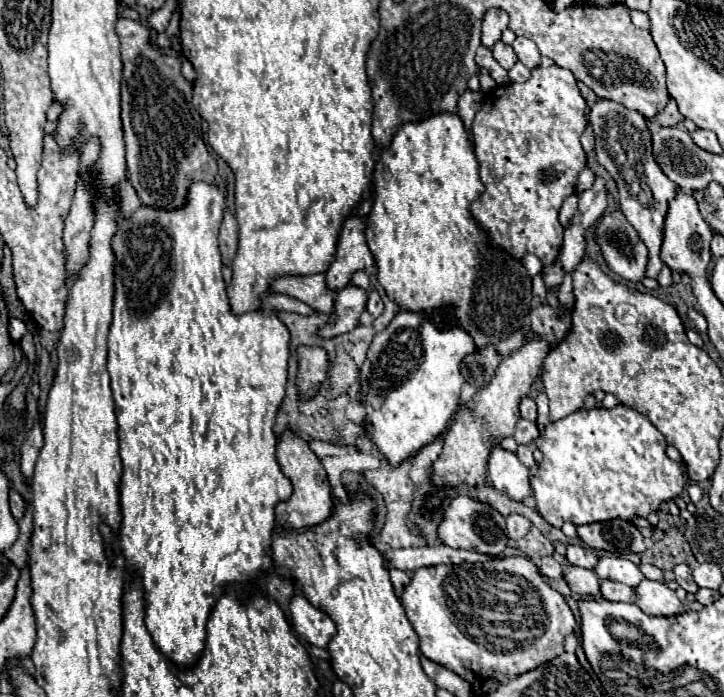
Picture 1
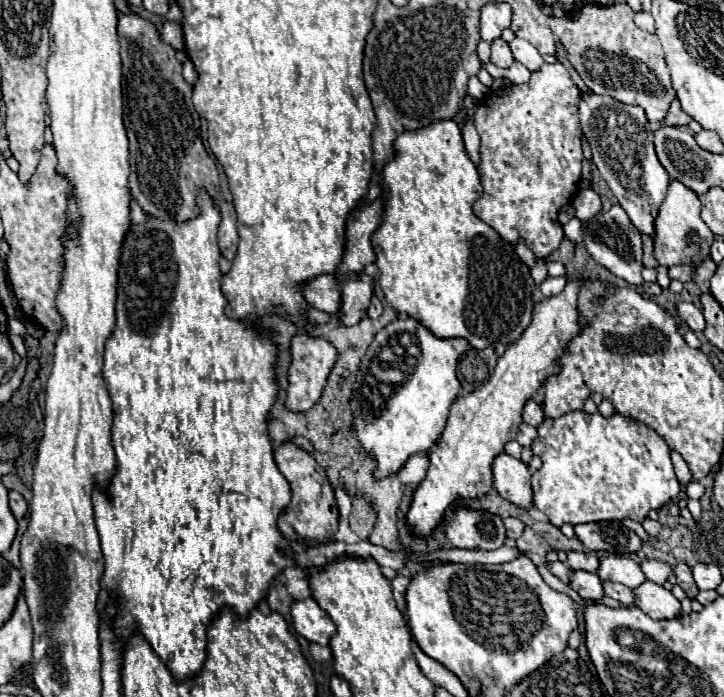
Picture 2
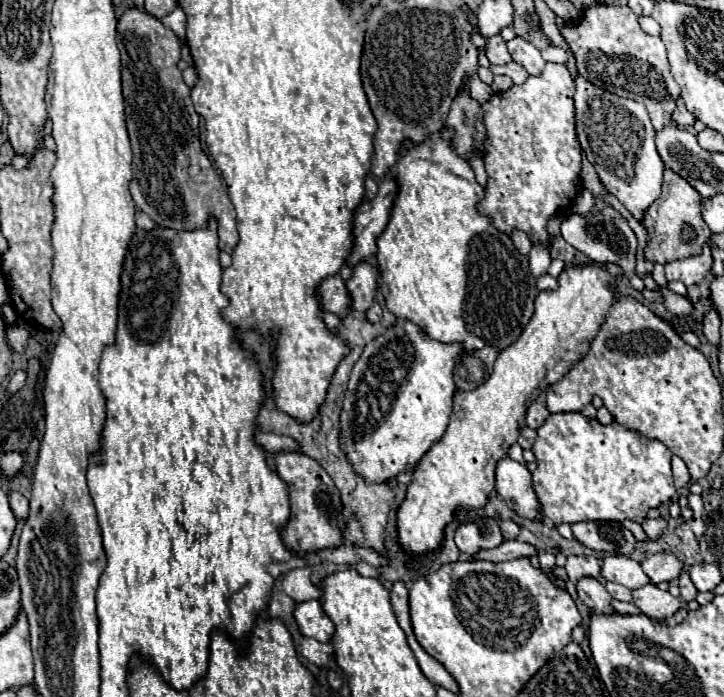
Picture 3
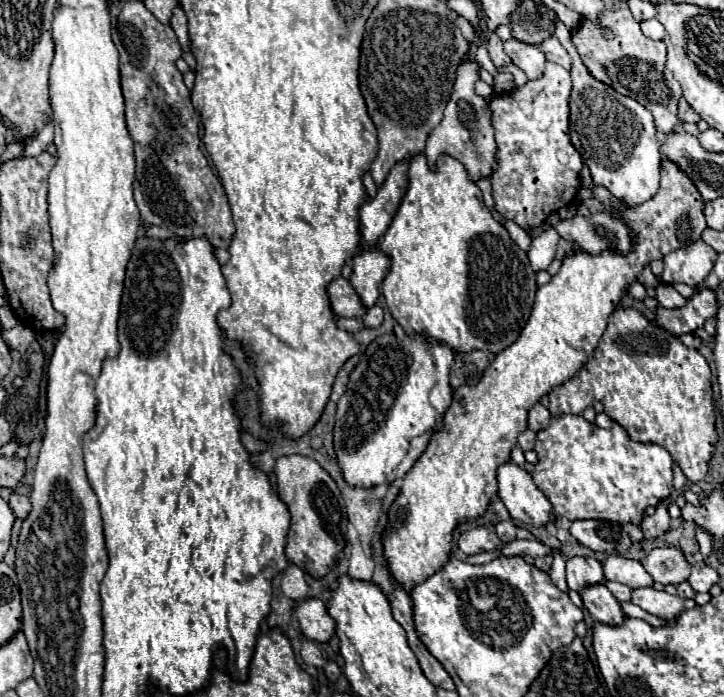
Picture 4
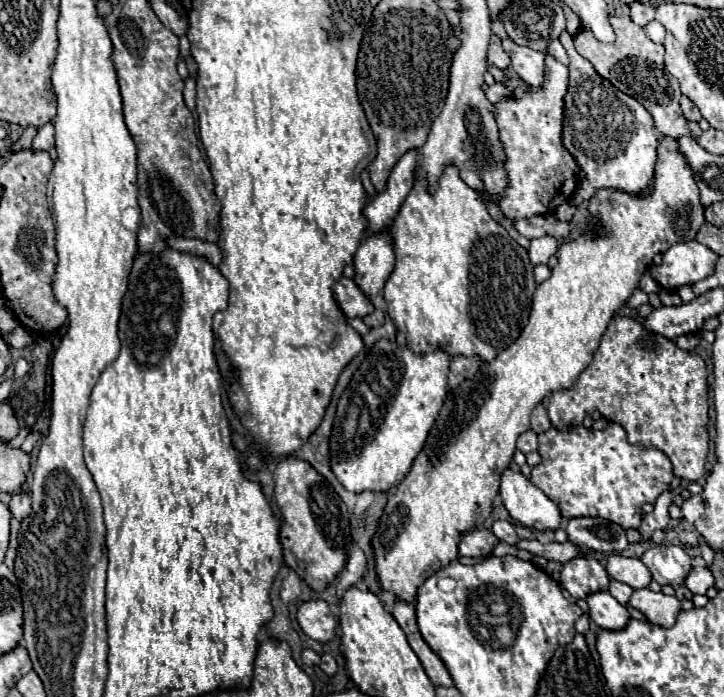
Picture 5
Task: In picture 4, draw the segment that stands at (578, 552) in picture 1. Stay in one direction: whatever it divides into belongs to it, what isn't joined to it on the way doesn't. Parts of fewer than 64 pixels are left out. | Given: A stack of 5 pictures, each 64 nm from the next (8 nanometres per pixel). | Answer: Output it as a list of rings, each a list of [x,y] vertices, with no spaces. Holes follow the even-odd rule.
[[[568,558],[566,560],[566,582],[570,590],[580,592],[588,584],[604,584],[602,564],[596,558]]]

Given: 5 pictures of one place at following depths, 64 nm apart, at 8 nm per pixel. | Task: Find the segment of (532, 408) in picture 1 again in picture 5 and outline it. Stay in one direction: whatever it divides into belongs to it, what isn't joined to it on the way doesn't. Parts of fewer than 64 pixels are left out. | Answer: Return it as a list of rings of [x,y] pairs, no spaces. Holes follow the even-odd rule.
[[[538,404],[538,406],[532,410],[530,424],[532,424],[532,430],[534,430],[536,434],[546,432],[546,430],[552,426],[552,424],[550,424],[550,420],[548,420],[548,412],[546,412],[546,408],[544,408],[542,404]]]

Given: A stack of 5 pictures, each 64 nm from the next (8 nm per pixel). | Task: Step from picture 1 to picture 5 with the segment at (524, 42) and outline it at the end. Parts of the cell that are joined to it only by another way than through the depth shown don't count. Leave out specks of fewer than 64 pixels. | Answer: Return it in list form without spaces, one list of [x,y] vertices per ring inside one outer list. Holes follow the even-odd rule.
[[[510,38],[502,40],[504,50],[508,52],[510,60],[512,60],[512,68],[514,72],[530,86],[540,86],[544,80],[544,52],[536,52],[532,48],[526,46],[518,46],[516,42],[512,42]]]

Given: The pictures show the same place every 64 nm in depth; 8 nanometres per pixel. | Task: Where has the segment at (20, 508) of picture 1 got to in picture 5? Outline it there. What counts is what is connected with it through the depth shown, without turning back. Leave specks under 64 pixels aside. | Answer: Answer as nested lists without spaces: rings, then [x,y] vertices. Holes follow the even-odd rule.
[[[22,492],[22,494],[12,494],[12,500],[10,500],[8,508],[10,508],[10,512],[12,512],[12,516],[16,520],[22,520],[22,518],[26,518],[32,512],[32,506],[30,504],[32,504],[30,494],[28,492]]]

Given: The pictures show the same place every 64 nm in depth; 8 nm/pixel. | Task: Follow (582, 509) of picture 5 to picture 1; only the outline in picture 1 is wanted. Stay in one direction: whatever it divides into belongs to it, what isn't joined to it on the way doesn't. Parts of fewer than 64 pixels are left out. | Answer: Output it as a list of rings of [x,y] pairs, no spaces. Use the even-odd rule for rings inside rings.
[[[618,404],[612,410],[606,410],[604,406],[590,410],[580,408],[570,416],[548,424],[544,434],[540,434],[536,440],[536,446],[544,454],[544,460],[540,462],[540,470],[530,478],[530,484],[540,516],[556,528],[562,528],[564,522],[580,526],[614,518],[646,518],[650,512],[656,512],[662,502],[680,496],[686,482],[690,480],[686,466],[666,456],[666,440],[654,428],[654,424],[638,410],[624,404]]]

